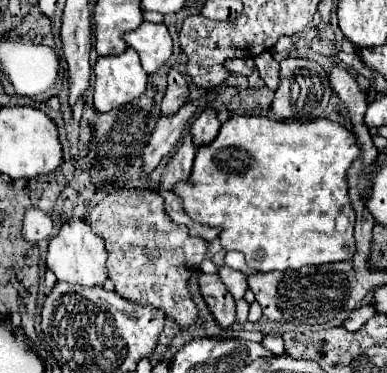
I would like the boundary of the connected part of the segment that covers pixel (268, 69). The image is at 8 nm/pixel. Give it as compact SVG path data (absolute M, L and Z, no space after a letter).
M270 51L266 53L260 53L258 57L254 57L254 63L256 63L256 69L260 73L260 79L272 89L276 91L278 89L278 83L280 83L280 67L278 67L278 61L272 57Z

